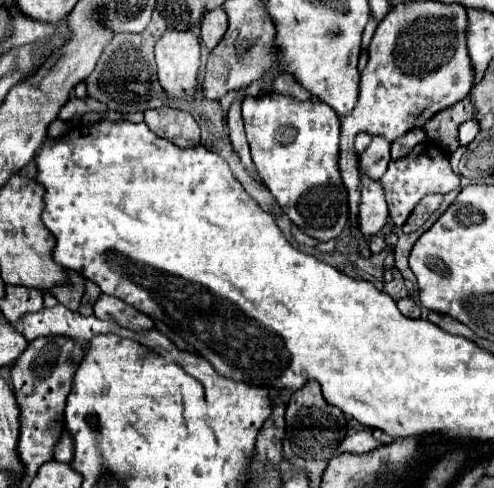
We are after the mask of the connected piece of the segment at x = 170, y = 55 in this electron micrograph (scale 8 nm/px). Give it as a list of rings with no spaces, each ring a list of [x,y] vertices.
[[[167,31],[157,41],[157,77],[169,97],[191,99],[195,95],[199,59],[199,37],[191,31]]]

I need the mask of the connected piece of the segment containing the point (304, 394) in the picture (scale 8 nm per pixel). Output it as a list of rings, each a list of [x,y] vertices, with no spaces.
[[[309,381],[309,385],[305,385],[305,389],[299,389],[297,393],[291,395],[291,399],[287,403],[285,423],[287,423],[287,427],[285,427],[287,439],[291,443],[293,453],[305,461],[333,459],[337,455],[339,443],[347,435],[345,415],[321,397],[321,389],[319,389],[317,381]]]

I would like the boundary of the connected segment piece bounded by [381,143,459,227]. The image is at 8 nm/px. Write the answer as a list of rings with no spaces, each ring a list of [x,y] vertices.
[[[421,143],[417,145],[407,157],[401,161],[391,161],[385,175],[383,175],[383,187],[387,191],[387,205],[389,205],[389,215],[395,225],[403,225],[415,205],[429,193],[449,193],[459,185],[459,177],[451,171],[447,153],[441,151],[435,143]]]

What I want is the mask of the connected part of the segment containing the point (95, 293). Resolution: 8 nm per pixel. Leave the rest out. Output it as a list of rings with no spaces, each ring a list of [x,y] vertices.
[[[91,281],[85,283],[85,295],[83,295],[83,303],[89,303],[89,305],[95,305],[101,297],[101,289],[97,289],[97,285],[93,285]]]

